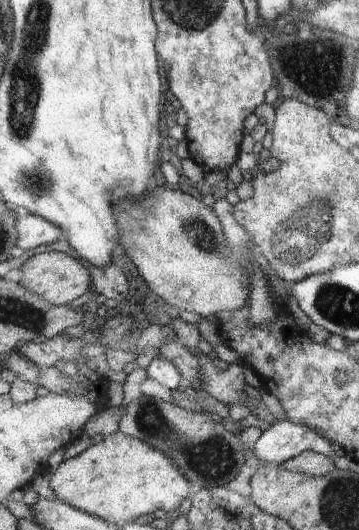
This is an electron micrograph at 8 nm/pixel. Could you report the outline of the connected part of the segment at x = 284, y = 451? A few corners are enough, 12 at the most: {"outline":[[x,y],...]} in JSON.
{"outline":[[278,420],[249,454],[280,465],[303,451],[338,453],[309,427]]}

